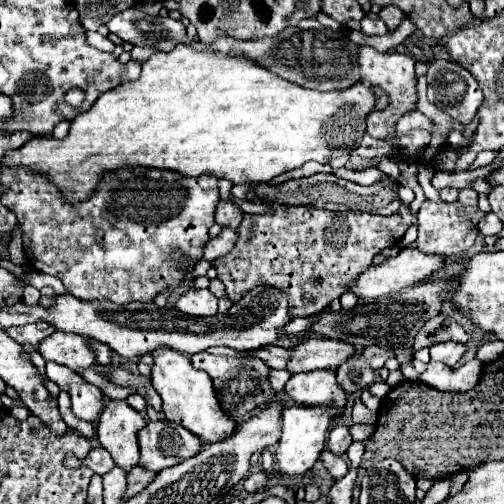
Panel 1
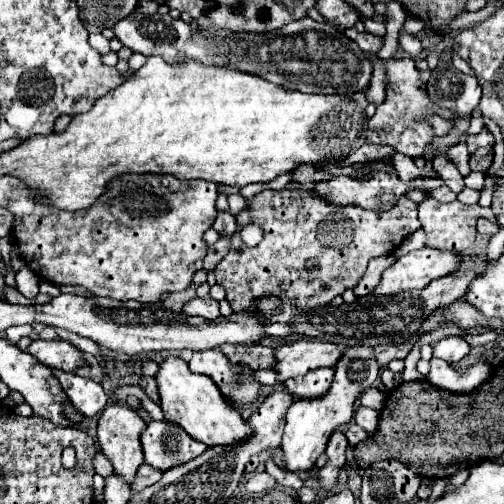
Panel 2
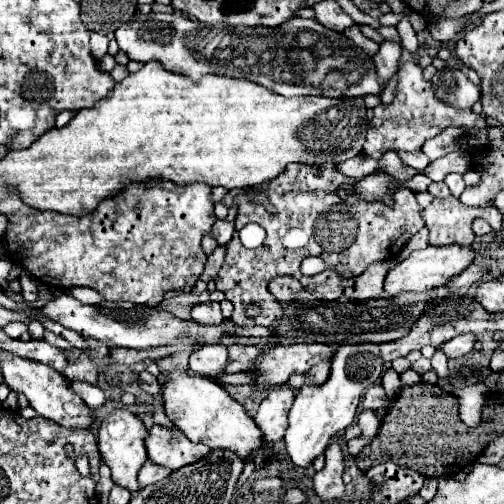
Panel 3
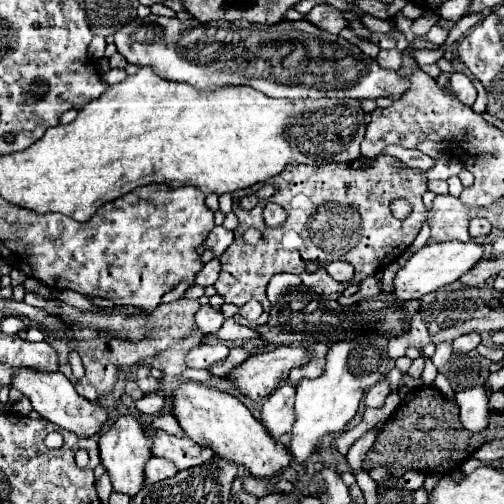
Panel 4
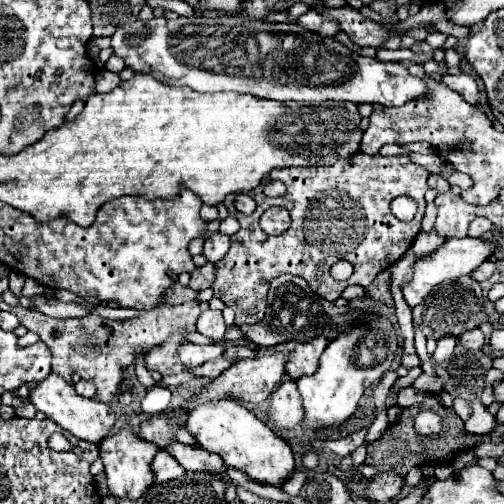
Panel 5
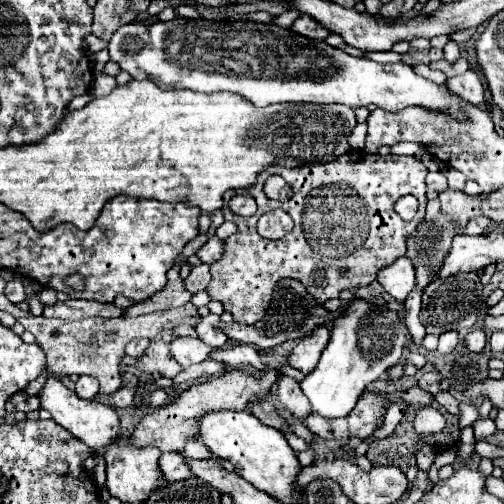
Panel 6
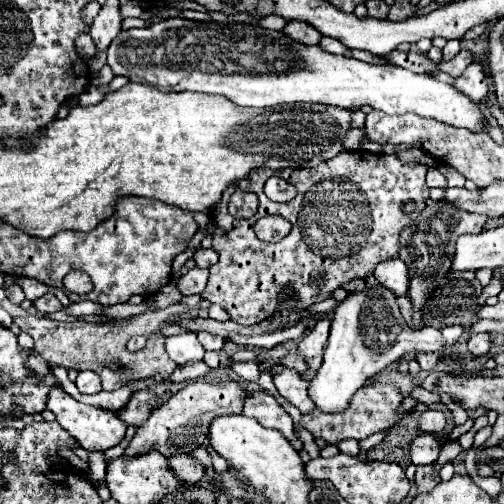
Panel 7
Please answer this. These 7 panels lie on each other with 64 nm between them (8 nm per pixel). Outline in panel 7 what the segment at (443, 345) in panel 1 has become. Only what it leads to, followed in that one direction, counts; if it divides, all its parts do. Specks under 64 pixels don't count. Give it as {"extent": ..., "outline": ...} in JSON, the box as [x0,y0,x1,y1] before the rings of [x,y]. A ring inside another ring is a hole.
{"extent":[468,334,492,358],"outline":[[[476,334],[476,336],[470,336],[470,340],[468,340],[468,350],[474,356],[478,356],[478,358],[486,356],[488,350],[490,350],[490,346],[492,346],[490,334]]]}

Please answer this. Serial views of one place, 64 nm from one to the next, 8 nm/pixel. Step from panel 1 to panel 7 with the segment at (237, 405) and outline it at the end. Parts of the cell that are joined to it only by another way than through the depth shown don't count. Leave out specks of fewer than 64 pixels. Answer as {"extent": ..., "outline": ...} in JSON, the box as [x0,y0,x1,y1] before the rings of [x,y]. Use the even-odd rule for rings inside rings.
{"extent":[164,332,204,364],"outline":[[[182,332],[176,336],[166,338],[164,348],[168,352],[168,356],[176,362],[176,364],[186,364],[192,360],[202,360],[204,356],[204,348],[198,344],[198,338],[194,332]]]}

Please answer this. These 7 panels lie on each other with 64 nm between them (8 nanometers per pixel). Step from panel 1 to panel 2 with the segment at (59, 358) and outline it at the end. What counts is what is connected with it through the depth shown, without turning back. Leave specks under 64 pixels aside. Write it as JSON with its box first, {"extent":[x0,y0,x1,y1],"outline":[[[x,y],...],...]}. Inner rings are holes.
{"extent":[26,338,82,372],"outline":[[[40,338],[40,340],[34,340],[26,352],[36,356],[42,364],[46,364],[50,368],[64,368],[64,370],[72,372],[82,366],[82,352],[64,340],[48,342],[48,340]]]}

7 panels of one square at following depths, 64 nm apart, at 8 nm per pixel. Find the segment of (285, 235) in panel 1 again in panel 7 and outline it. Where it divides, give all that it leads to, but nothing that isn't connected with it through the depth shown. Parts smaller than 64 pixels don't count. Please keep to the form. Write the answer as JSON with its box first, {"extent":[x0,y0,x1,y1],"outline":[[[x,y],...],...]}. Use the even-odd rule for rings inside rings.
{"extent":[202,150,426,326],"outline":[[[342,150],[338,156],[334,156],[330,162],[324,162],[316,168],[284,168],[284,170],[270,170],[270,168],[256,168],[248,180],[244,180],[244,188],[256,192],[260,198],[260,208],[256,216],[248,220],[238,220],[228,214],[228,198],[230,188],[224,192],[220,204],[212,208],[210,220],[224,230],[222,236],[212,238],[212,244],[220,256],[220,260],[210,268],[208,284],[202,292],[202,298],[220,304],[226,308],[234,322],[244,326],[254,326],[266,318],[270,318],[278,310],[280,294],[286,288],[292,288],[292,298],[298,302],[300,308],[308,308],[314,302],[322,302],[330,296],[332,290],[336,290],[340,284],[350,282],[354,278],[366,278],[374,272],[374,266],[384,260],[392,260],[398,256],[400,242],[398,234],[404,226],[412,224],[420,210],[424,208],[424,196],[426,196],[426,168],[424,166],[406,166],[396,156],[388,154],[370,154],[370,152],[346,152]],[[270,176],[284,178],[286,182],[292,182],[298,188],[298,196],[286,204],[278,204],[266,198],[264,194],[264,182]],[[414,202],[416,210],[412,214],[404,212],[404,204]],[[268,214],[280,214],[292,224],[292,230],[286,238],[282,238],[276,244],[268,244],[256,238],[254,234],[254,222]]]}

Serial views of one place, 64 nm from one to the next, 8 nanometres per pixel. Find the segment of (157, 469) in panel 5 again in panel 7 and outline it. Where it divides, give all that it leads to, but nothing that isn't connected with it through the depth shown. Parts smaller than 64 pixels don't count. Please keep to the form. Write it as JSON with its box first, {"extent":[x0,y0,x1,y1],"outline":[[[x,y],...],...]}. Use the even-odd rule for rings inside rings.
{"extent":[168,454,206,484],"outline":[[[188,454],[170,456],[170,458],[168,458],[168,464],[170,464],[170,468],[174,470],[174,474],[176,474],[178,478],[188,480],[188,482],[192,482],[192,484],[200,482],[200,478],[202,478],[202,474],[204,474],[204,470],[206,470],[204,464],[200,464],[196,458],[192,458],[192,456],[188,456]]]}

